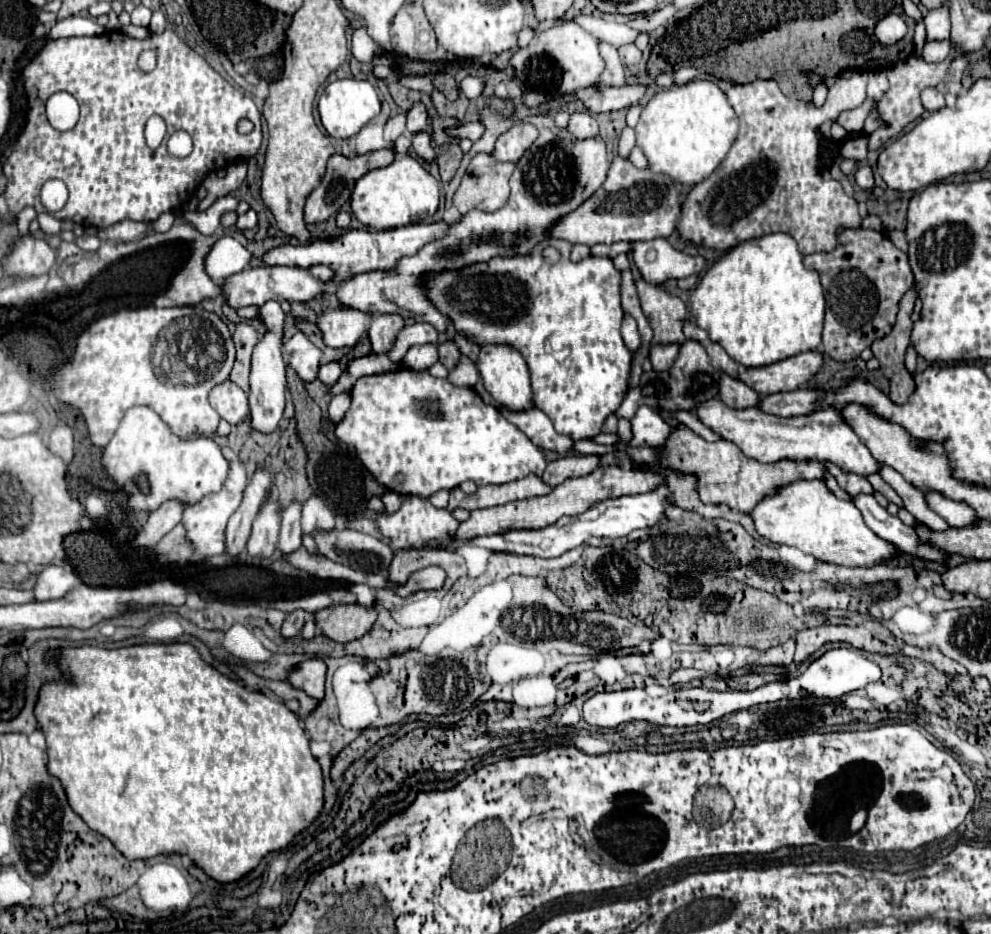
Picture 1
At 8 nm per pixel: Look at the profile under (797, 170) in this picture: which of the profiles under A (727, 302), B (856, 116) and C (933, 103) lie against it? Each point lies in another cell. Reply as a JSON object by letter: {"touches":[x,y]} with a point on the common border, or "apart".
{"A":{"touches":[770,233]},"B":{"touches":[851,109]},"C":"apart"}

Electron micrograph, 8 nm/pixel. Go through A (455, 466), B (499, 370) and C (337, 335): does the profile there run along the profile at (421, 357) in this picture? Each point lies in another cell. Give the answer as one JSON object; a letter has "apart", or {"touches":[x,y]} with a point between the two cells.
{"A":{"touches":[415,369]},"B":"apart","C":"apart"}

